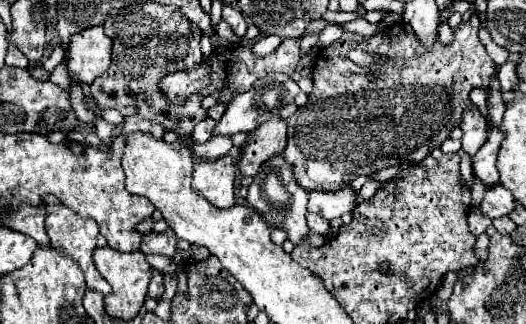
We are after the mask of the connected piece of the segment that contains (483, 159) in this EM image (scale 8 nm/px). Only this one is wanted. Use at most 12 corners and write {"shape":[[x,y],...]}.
{"shape":[[492,127],[486,145],[472,155],[474,175],[496,185],[496,155],[504,133]]}

